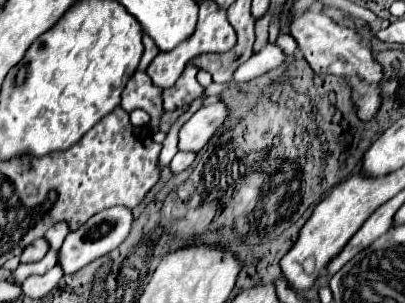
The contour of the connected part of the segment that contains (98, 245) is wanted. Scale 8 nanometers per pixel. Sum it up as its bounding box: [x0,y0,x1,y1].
[58,206,132,274]

